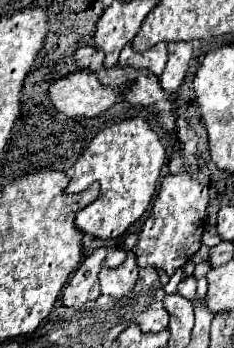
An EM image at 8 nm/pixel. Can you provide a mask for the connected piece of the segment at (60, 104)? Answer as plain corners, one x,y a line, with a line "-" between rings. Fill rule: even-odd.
77,71
49,85
51,105
69,117
97,117
115,105
121,89
105,87
93,71

